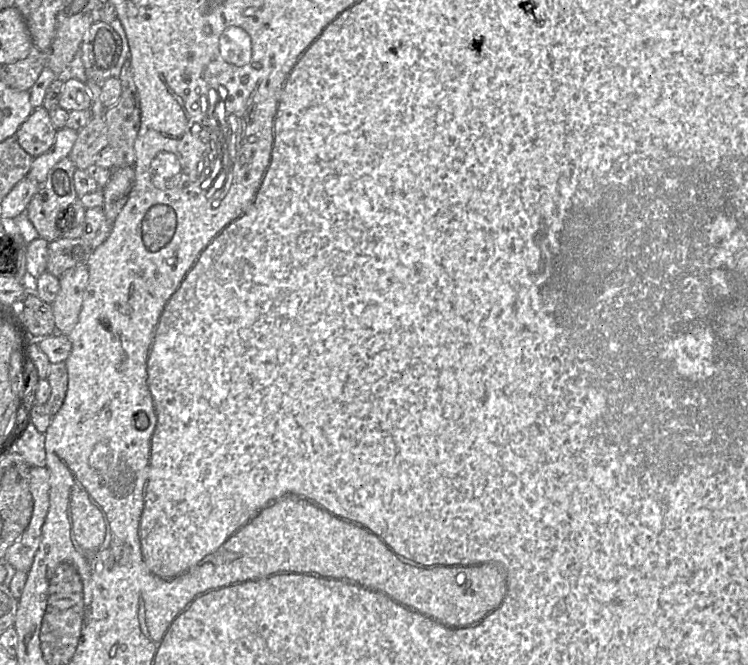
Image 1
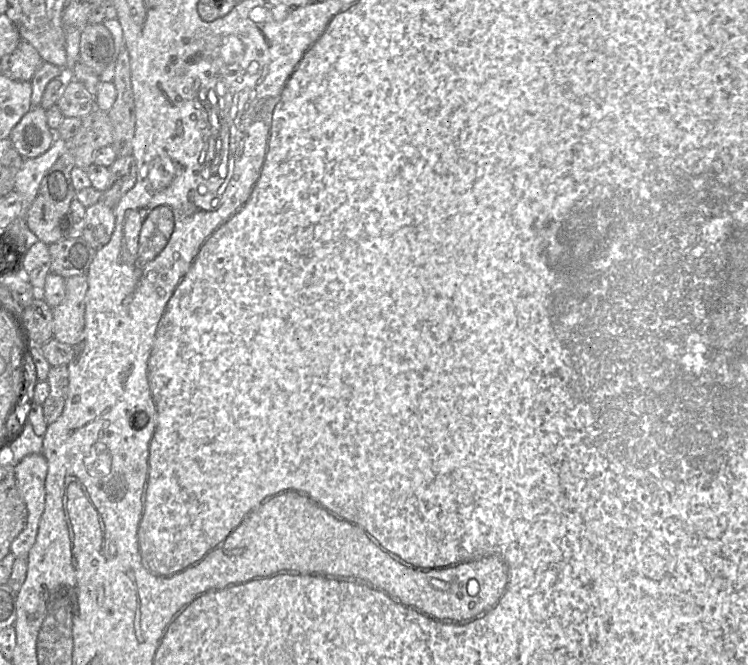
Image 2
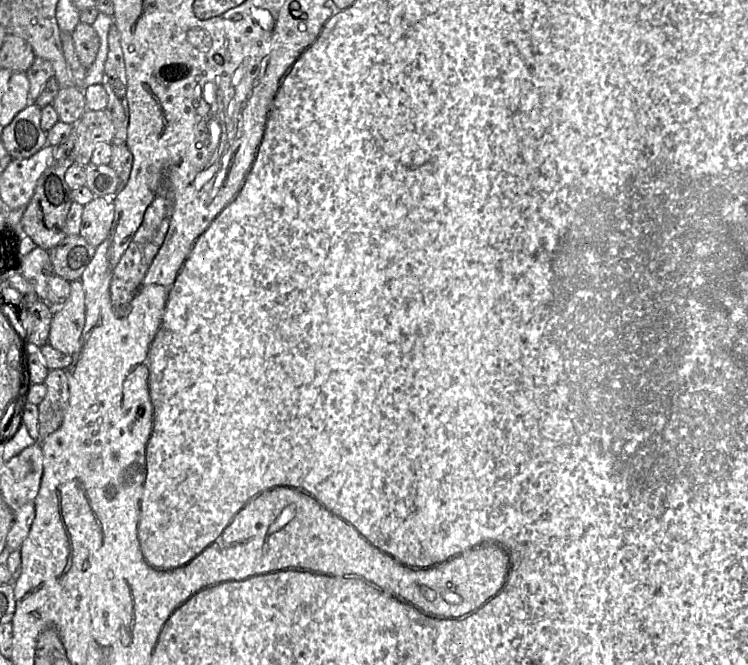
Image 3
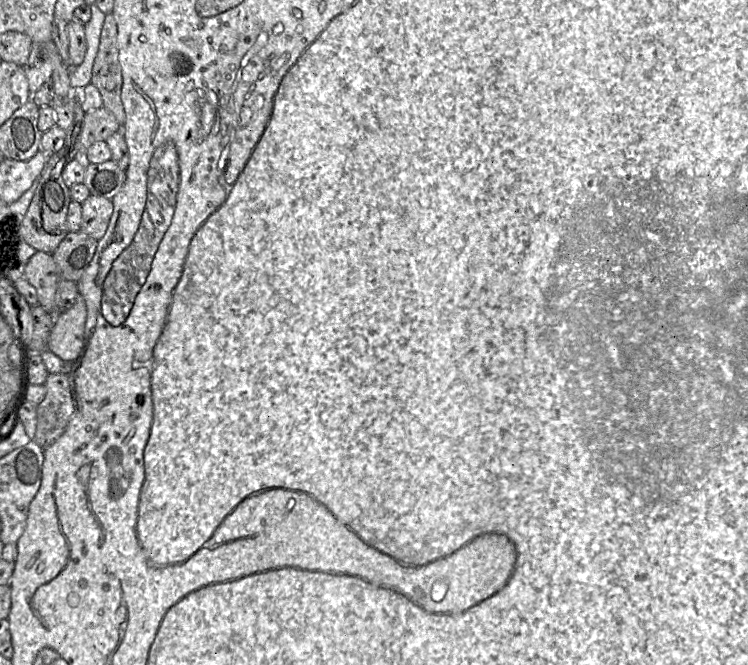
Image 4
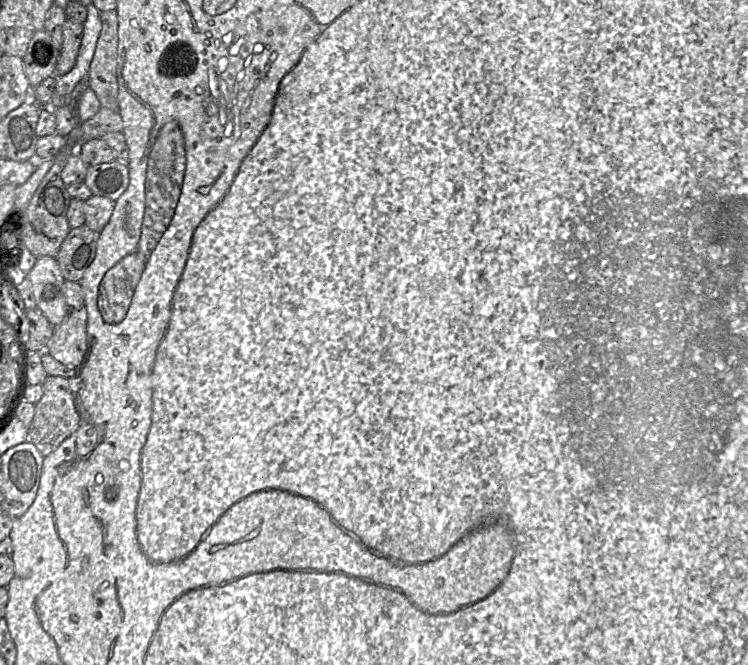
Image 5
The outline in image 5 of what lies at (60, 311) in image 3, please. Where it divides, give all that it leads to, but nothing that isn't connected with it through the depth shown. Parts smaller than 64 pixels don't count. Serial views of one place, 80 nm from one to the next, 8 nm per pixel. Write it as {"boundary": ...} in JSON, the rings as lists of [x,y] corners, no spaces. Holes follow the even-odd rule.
{"boundary":[[[85,305],[76,312],[68,313],[65,320],[54,327],[46,347],[55,360],[69,368],[82,363],[87,350],[87,309]]]}

